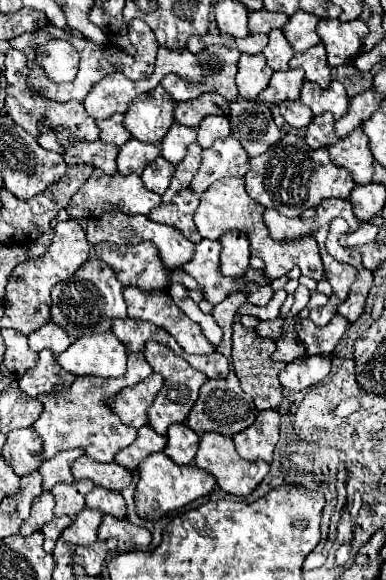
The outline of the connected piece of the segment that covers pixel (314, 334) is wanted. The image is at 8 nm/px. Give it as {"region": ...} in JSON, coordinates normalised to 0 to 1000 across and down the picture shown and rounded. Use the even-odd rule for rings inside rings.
{"region":[[[868,543],[842,564],[826,564],[790,547],[764,560],[764,571],[790,591],[795,612],[842,612],[842,609],[858,612],[878,584],[899,571],[899,564],[904,564],[904,553],[883,543]]]}

